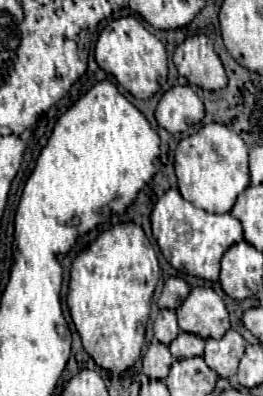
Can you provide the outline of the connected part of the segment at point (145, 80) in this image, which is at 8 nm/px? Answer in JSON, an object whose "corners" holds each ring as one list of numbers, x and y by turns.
{"corners":[[120,17,104,27,96,43,96,63,116,77,116,81,136,97,148,99,160,89,160,73,168,73,166,47,158,37,154,37,136,17]]}

